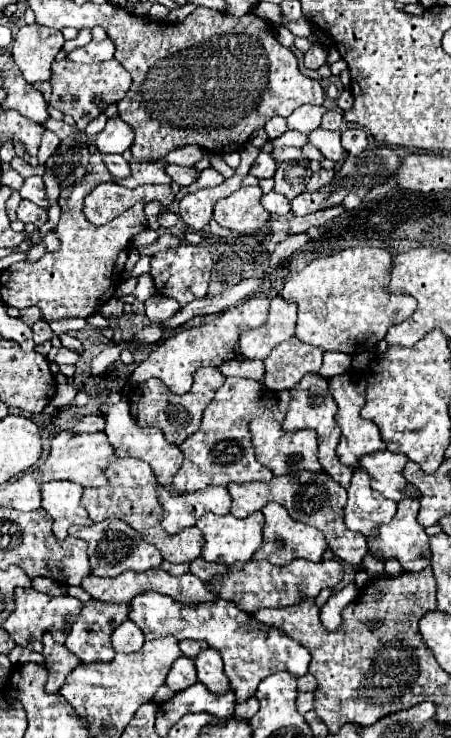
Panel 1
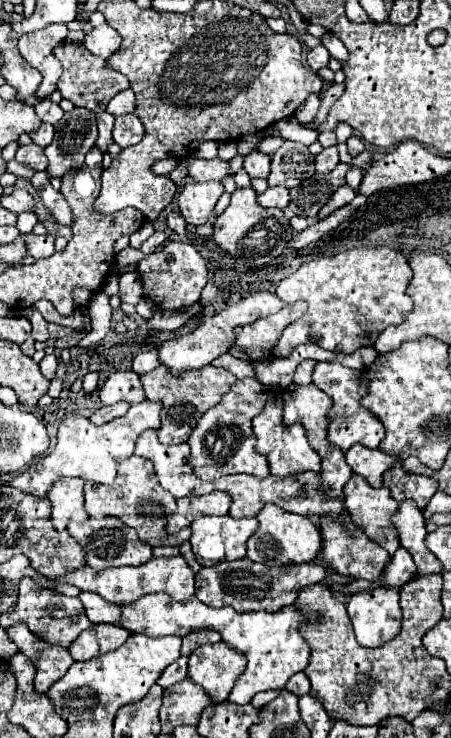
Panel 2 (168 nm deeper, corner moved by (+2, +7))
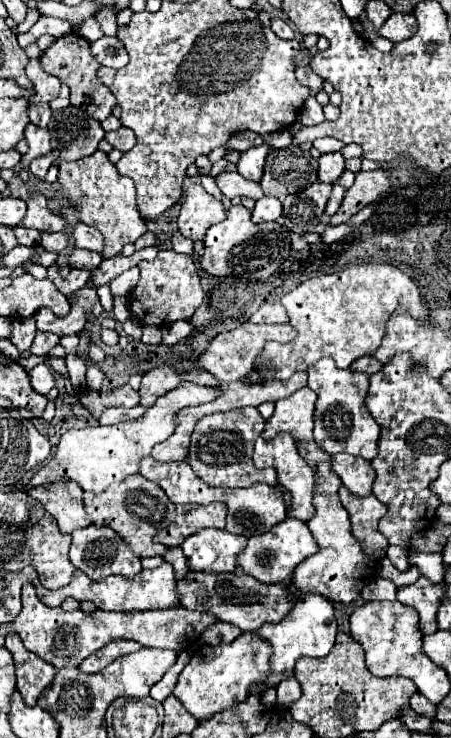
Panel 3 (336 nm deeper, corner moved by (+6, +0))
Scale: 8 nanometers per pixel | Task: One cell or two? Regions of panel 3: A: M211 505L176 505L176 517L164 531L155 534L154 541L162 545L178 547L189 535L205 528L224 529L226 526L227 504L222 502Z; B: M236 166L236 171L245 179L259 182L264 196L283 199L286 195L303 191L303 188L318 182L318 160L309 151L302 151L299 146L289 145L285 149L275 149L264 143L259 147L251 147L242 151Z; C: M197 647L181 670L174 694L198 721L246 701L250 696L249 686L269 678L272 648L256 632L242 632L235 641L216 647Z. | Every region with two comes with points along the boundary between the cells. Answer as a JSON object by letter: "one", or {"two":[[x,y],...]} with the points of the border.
{"A":"one","B":{"two":[[270,148],[265,158],[262,176],[257,181]]},"C":"one"}

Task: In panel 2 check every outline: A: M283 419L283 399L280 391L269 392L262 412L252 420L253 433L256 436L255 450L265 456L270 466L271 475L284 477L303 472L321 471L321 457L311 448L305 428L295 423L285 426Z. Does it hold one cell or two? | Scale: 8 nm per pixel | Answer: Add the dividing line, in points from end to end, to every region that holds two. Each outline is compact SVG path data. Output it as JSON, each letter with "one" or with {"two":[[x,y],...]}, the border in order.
{"A":"one"}

